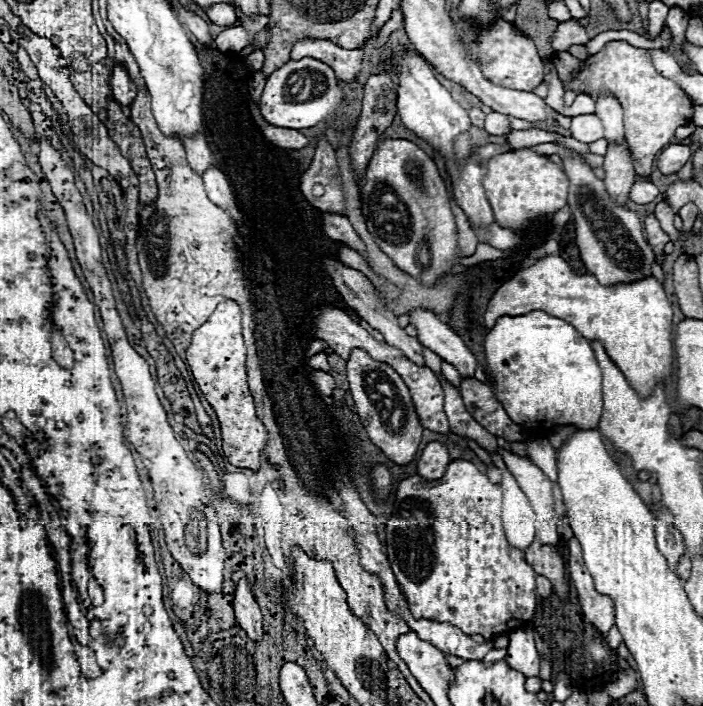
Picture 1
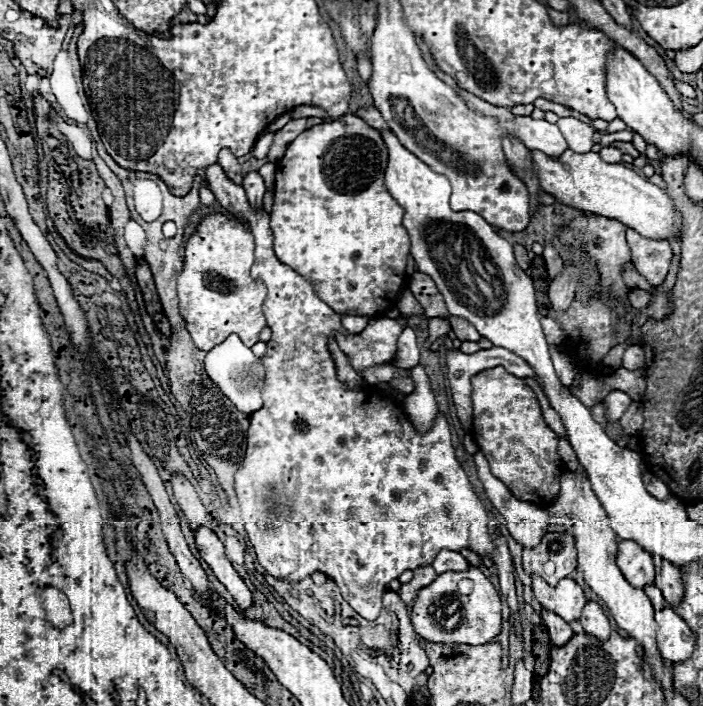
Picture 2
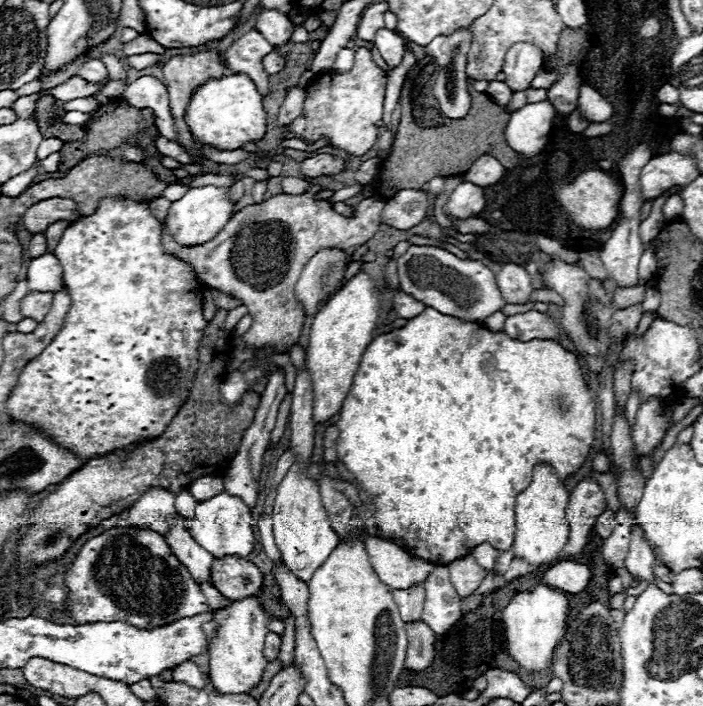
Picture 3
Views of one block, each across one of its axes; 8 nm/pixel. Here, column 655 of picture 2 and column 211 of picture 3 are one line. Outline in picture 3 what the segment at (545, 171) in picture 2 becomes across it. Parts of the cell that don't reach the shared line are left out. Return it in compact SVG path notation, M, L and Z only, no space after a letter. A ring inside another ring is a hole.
M200 186L200 188L190 188L180 200L172 202L166 216L166 226L168 232L174 236L174 240L182 246L198 246L212 240L234 214L234 206L228 200L228 192L230 188Z

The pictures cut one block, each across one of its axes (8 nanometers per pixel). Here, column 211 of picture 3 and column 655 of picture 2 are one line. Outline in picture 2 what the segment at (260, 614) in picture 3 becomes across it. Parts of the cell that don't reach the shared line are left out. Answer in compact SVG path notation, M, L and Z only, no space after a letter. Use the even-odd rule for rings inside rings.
M564 472L560 476L560 494L556 496L554 504L548 508L550 524L562 526L562 532L568 531L576 538L578 546L578 570L582 572L586 584L606 602L610 612L614 614L618 626L630 634L630 638L636 638L638 644L644 648L644 656L652 668L652 676L658 686L672 688L672 664L664 664L662 656L658 654L654 632L658 630L658 624L654 622L654 608L640 588L632 588L620 568L612 562L612 554L616 554L616 536L610 528L608 516L596 498L596 494L590 488L588 478L584 478L578 472Z

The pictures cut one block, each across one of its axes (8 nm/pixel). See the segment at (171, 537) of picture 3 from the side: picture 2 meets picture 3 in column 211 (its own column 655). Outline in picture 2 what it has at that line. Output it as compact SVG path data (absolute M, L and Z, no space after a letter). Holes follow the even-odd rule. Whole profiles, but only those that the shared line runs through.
M652 556L652 560L656 566L656 586L662 590L666 602L678 604L682 594L684 594L678 566L670 564L668 560L662 560L660 556Z

